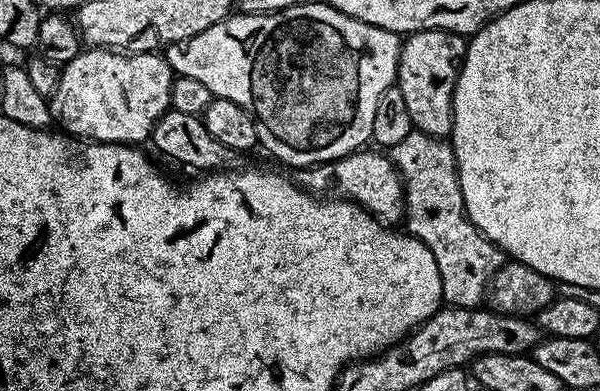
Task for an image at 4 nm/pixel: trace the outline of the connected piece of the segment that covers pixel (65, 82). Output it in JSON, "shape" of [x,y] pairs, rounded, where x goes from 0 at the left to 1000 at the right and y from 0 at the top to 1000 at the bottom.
{"shape":[[[157,120],[135,128],[123,156],[98,174],[100,205],[83,246],[88,307],[112,343],[155,366],[212,366],[233,371],[252,348],[257,320],[283,281],[290,184],[267,136],[202,136],[193,125]]]}

